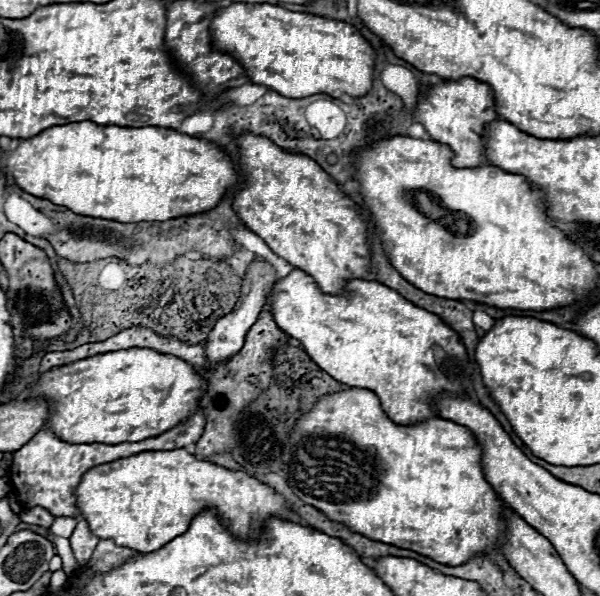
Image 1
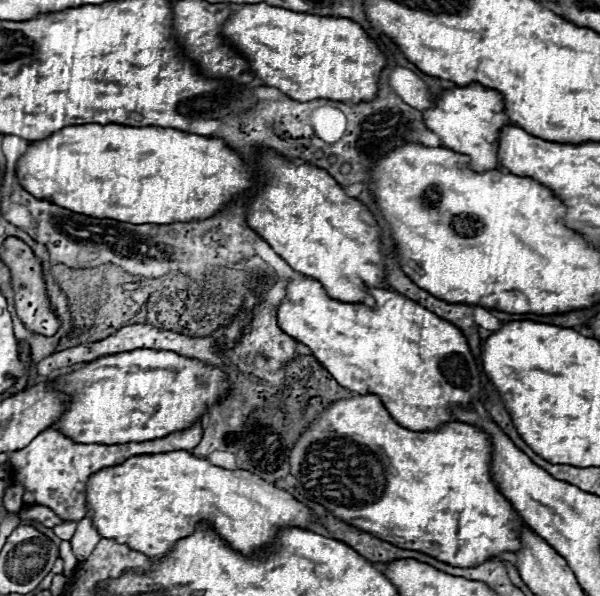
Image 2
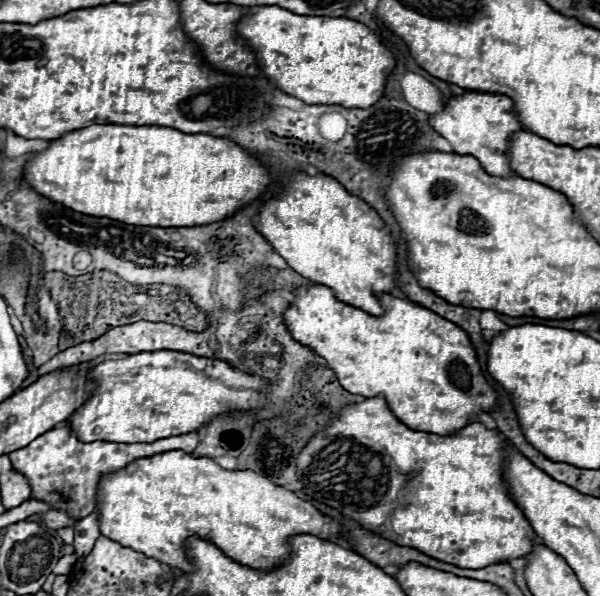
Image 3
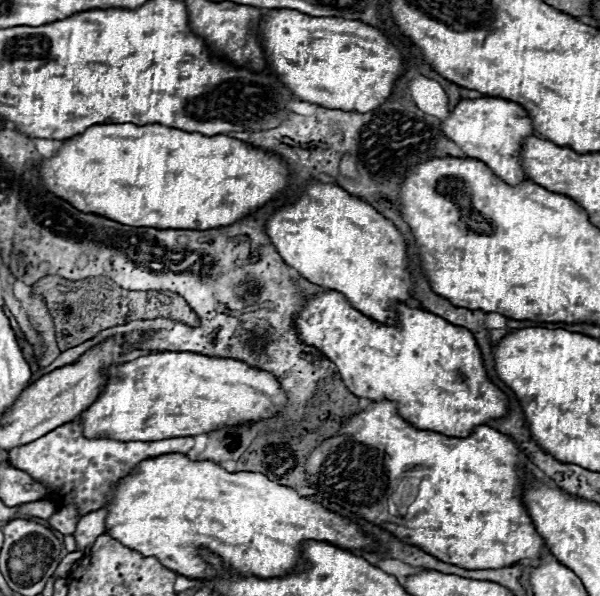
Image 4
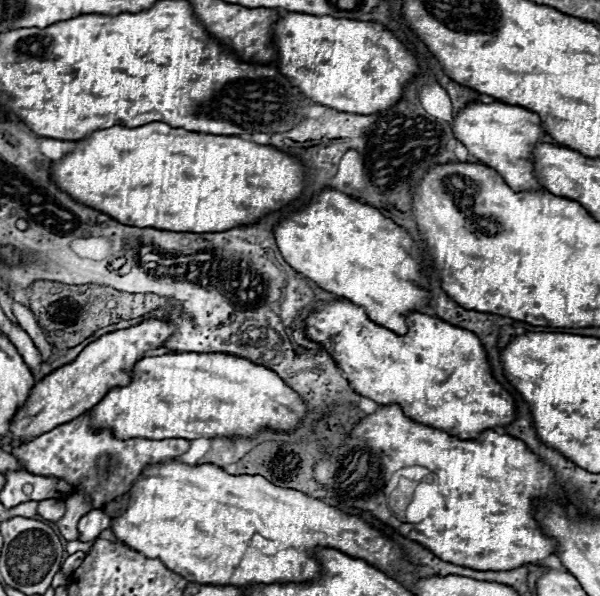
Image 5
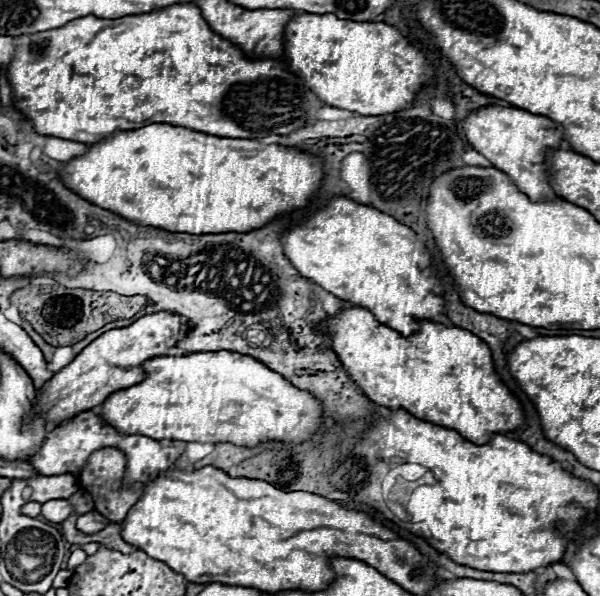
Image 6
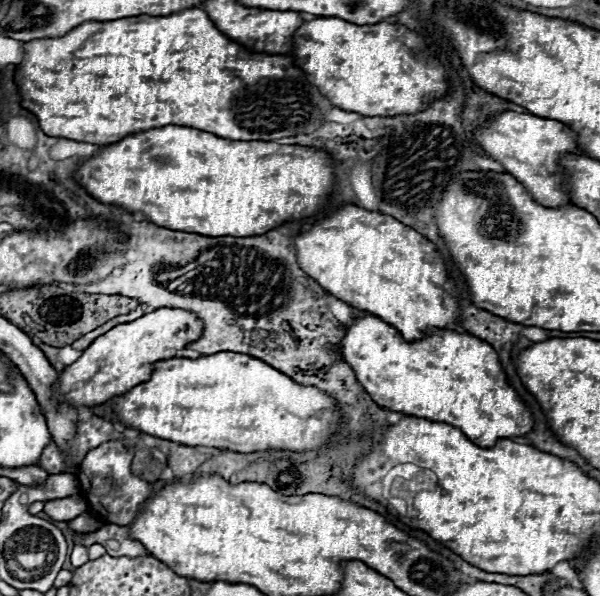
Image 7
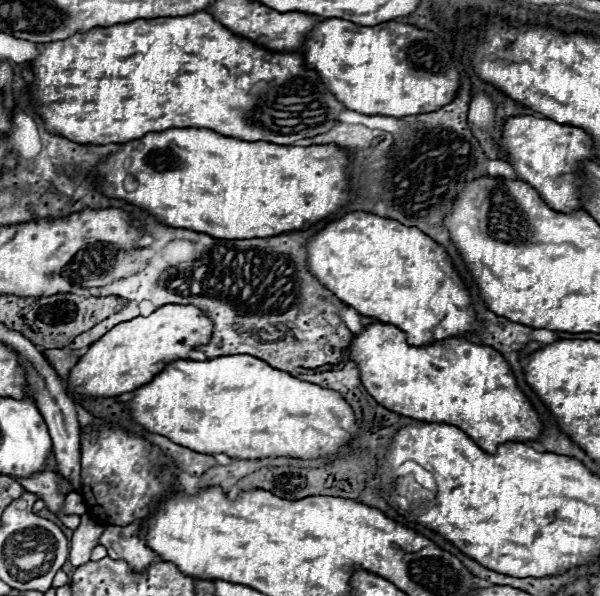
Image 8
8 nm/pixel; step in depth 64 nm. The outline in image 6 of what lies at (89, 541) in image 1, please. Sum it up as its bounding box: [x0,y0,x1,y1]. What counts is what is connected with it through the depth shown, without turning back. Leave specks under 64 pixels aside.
[76,510,110,536]

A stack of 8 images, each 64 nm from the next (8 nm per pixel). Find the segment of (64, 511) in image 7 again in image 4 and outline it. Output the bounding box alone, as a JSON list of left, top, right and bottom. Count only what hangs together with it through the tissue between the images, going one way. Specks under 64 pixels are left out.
[10,500,58,518]

